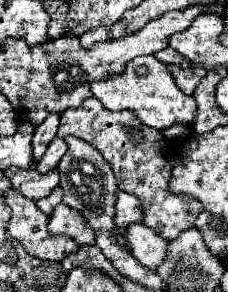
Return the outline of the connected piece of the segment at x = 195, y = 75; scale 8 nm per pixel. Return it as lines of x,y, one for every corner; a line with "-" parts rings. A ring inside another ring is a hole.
168,66
168,70
172,72
178,88
184,92
184,94
192,94
198,86
198,82
206,76
206,70
204,68
192,68
192,70
182,70
178,66

